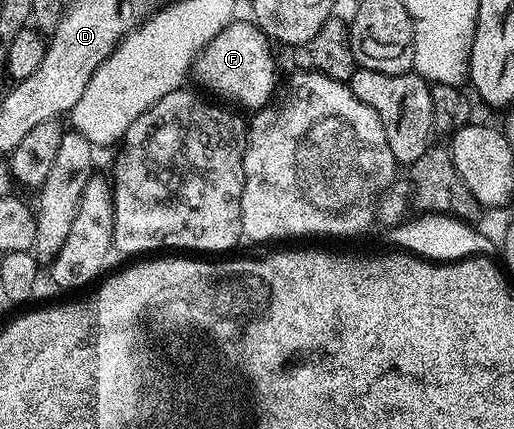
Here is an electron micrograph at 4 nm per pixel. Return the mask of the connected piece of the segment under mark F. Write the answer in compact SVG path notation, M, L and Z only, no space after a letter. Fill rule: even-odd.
M242 18L236 19L199 51L193 65L193 80L195 76L196 82L204 88L204 93L212 92L207 94L212 97L220 96L215 98L236 109L264 108L271 103L280 83L279 76L275 73L274 50L276 51L272 41L268 40L266 34L255 23L247 21L246 24Z

